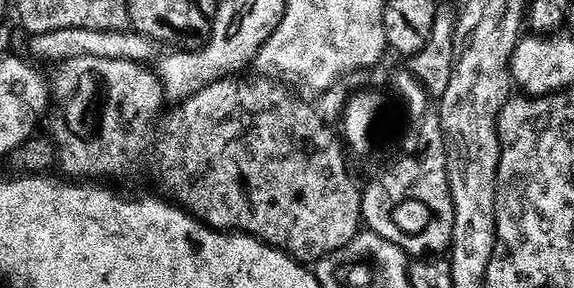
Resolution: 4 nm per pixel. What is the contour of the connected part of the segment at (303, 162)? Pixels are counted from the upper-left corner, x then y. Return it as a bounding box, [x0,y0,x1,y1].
[50,55,362,263]

